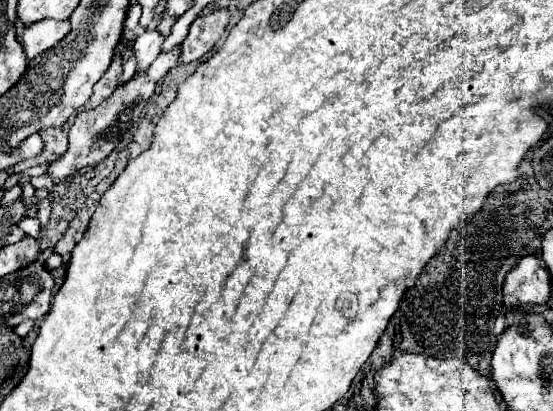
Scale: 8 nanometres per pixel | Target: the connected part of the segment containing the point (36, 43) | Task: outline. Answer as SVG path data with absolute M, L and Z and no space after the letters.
M44 18L42 22L26 26L24 34L22 34L24 54L32 60L40 52L44 52L44 50L52 48L56 42L60 42L68 32L70 32L70 22L68 20L58 22L58 20Z

